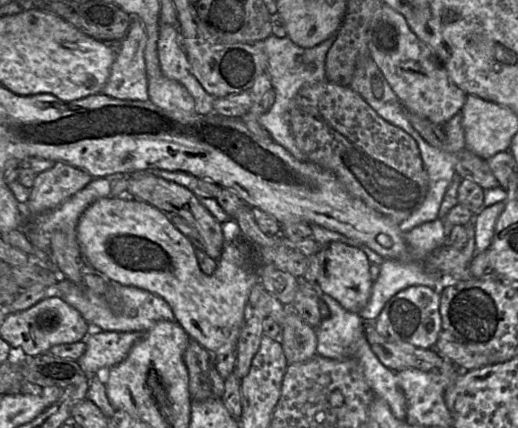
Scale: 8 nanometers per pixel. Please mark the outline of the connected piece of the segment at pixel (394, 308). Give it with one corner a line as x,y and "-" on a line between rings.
411,286
394,295
374,321
378,333
391,342
412,344
419,348
435,349
442,320
440,293
427,286

